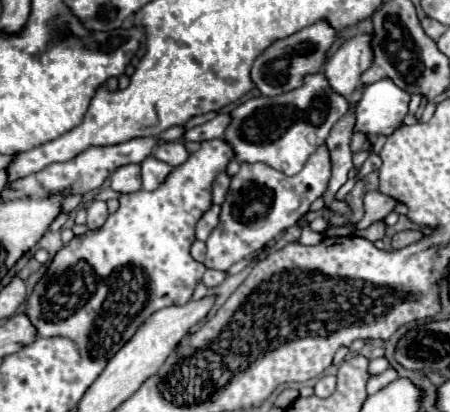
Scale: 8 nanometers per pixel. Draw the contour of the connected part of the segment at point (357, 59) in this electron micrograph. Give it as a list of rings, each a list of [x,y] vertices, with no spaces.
[[[355,35],[329,57],[325,63],[325,77],[337,93],[349,97],[369,65],[373,65],[373,35]]]

